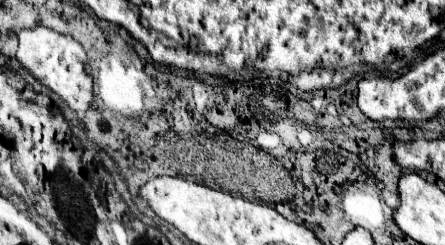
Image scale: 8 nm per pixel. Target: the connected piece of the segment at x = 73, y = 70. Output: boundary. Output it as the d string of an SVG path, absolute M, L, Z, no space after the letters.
M34 28L34 30L22 30L18 34L20 46L18 46L18 62L44 86L48 86L54 94L58 94L74 112L84 112L92 104L92 76L88 72L86 64L86 52L84 48L70 36L62 36L48 28Z

